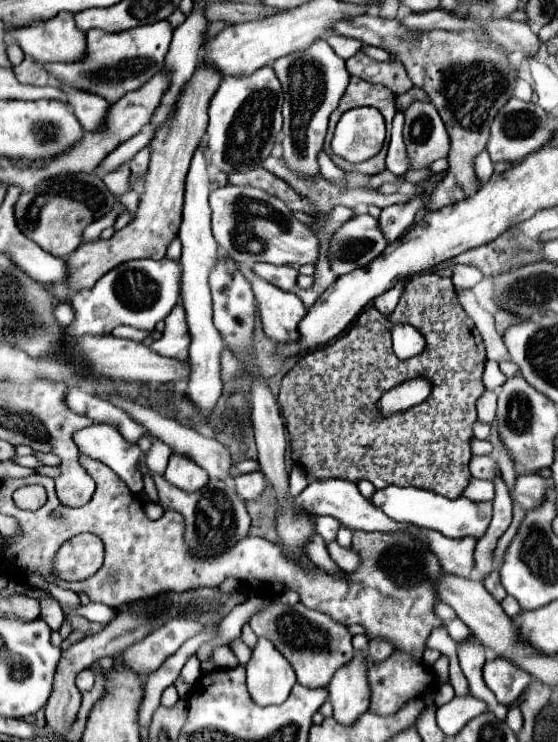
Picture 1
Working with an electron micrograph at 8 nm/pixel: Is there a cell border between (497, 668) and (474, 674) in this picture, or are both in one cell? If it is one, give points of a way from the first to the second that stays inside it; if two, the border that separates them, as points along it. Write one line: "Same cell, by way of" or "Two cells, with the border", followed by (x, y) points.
Two cells, with the border (488, 658), (483, 668), (484, 681), (488, 689), (494, 693), (497, 702), (510, 707)

